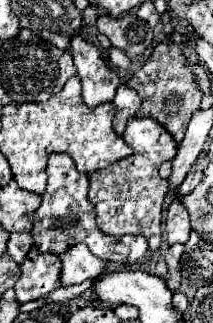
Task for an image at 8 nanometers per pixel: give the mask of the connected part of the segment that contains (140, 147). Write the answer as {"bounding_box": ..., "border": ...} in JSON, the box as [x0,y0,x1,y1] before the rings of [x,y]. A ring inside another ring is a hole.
{"bounding_box":[89,118,177,250],"border":[[[129,118],[121,138],[133,148],[133,154],[111,164],[111,172],[91,172],[89,202],[95,206],[97,226],[105,234],[141,234],[147,238],[149,250],[157,250],[161,244],[161,208],[167,190],[167,180],[159,176],[159,166],[175,158],[177,144],[151,118]]]}

